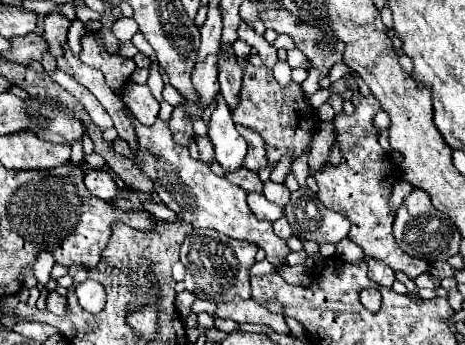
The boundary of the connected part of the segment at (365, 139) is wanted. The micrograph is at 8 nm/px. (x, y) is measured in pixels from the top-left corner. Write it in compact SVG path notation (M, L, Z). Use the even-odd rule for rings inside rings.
M344 75L344 81L352 91L354 113L352 115L338 113L332 121L334 145L340 147L342 161L336 167L328 167L328 163L324 163L316 171L314 177L318 183L318 199L328 209L334 209L350 219L352 225L348 237L364 249L366 257L380 259L394 271L404 271L410 279L416 279L420 273L428 271L428 263L424 259L412 259L410 255L406 255L392 237L392 221L396 213L388 207L388 197L393 183L401 178L402 171L390 159L388 153L378 145L380 131L372 125L372 117L374 113L380 111L380 105L372 95L364 99L358 93L358 85L352 75Z

